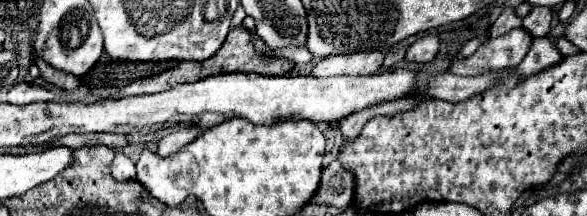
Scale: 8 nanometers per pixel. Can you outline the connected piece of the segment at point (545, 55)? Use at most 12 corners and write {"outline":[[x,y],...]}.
{"outline":[[533,38],[517,68],[523,78],[557,64],[563,56],[547,38]]}

